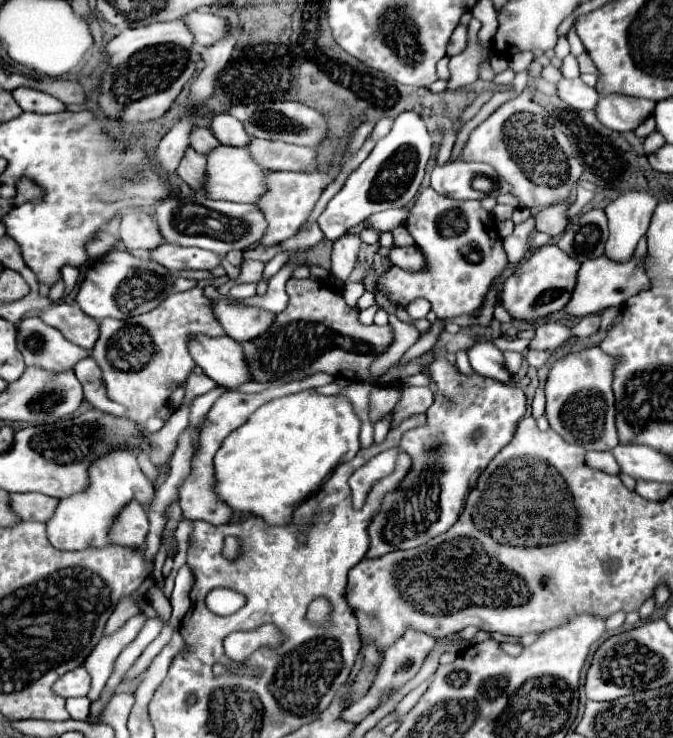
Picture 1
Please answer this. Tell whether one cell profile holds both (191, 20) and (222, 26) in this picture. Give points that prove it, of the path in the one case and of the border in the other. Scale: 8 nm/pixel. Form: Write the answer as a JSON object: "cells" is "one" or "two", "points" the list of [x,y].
{"cells":"one","points":[[207,23]]}

